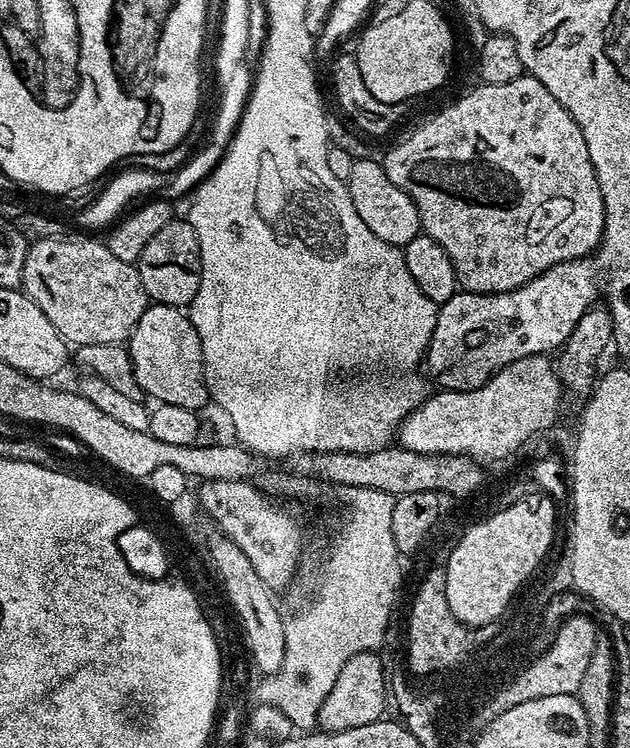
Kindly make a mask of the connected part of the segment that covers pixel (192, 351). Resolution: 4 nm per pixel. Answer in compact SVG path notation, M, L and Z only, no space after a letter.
M149 303L142 318L138 318L138 326L134 326L128 337L126 347L132 359L137 387L153 396L153 401L197 410L209 403L210 389L208 379L204 377L202 342L185 309Z

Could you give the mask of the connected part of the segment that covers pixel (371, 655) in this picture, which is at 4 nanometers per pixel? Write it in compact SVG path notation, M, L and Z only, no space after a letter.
M373 651L360 652L348 659L346 666L342 666L342 670L338 672L330 694L319 708L317 727L324 732L345 732L369 725L383 717L386 696L388 700L388 680L381 657Z

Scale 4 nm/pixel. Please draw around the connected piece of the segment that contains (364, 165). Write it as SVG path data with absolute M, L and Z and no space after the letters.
M353 159L350 178L346 183L354 210L358 210L358 218L370 226L370 234L382 238L382 242L397 246L408 244L415 236L421 235L418 210L410 194L390 182L383 163Z

